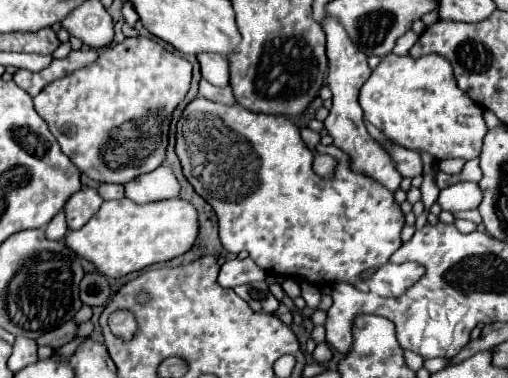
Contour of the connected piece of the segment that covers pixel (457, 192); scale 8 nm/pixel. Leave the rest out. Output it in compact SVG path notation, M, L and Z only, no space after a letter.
M456 183L440 191L438 195L438 205L450 213L464 211L464 209L474 209L482 201L482 193L478 183Z

